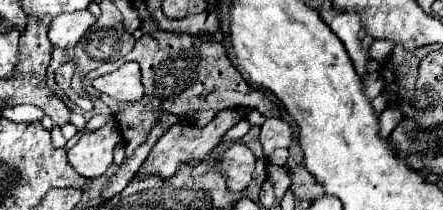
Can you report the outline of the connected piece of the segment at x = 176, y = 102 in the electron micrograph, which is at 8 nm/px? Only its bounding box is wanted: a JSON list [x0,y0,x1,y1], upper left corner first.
[84,31,280,157]

